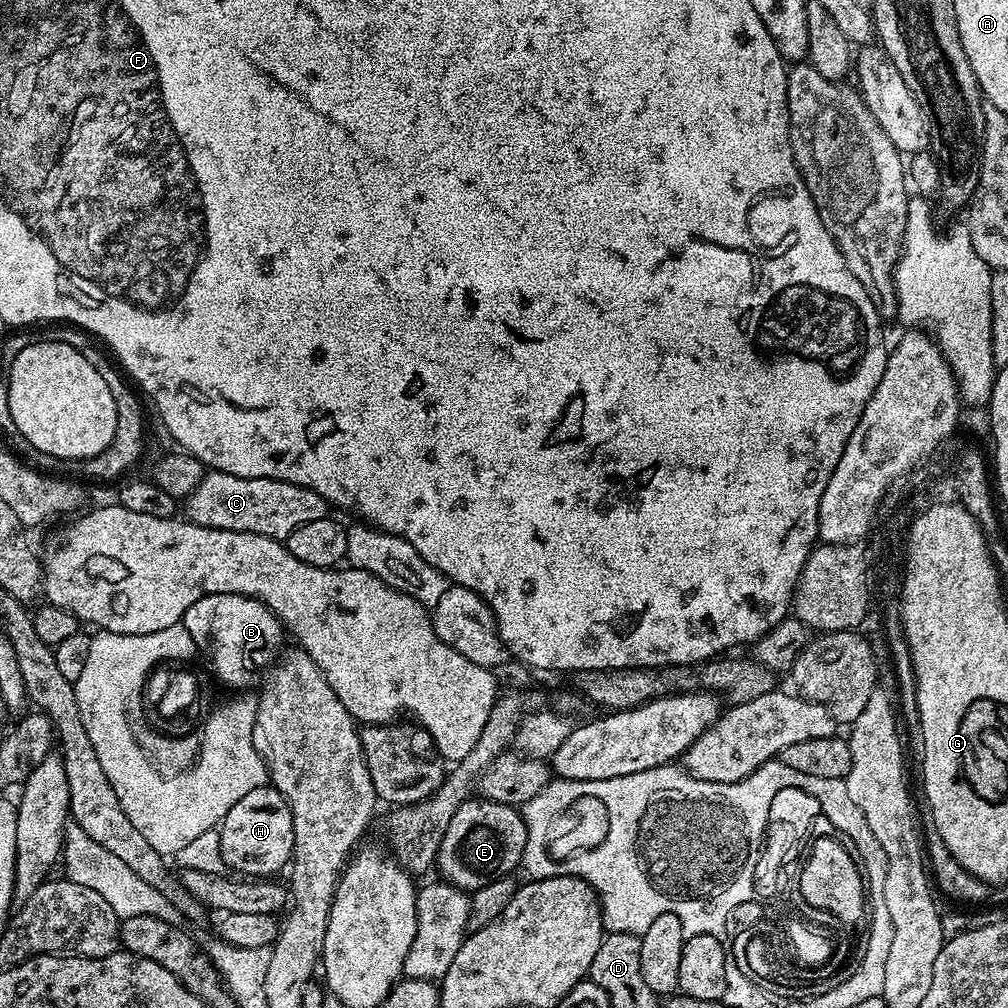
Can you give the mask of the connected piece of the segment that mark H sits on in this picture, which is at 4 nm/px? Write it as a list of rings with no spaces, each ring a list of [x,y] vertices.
[[[265,786],[250,790],[226,815],[219,825],[222,858],[233,873],[245,872],[248,878],[272,878],[275,872],[289,867],[294,846],[292,811],[277,788]]]

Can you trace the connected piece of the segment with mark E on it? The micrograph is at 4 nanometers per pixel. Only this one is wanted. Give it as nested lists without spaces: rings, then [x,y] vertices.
[[[470,798],[462,806],[458,806],[458,810],[454,813],[454,818],[450,821],[450,826],[446,830],[446,834],[442,838],[442,846],[438,846],[438,854],[436,855],[436,863],[434,865],[435,871],[439,873],[443,879],[447,880],[449,884],[456,888],[461,888],[464,892],[469,894],[476,892],[482,886],[486,886],[486,882],[494,882],[503,876],[512,876],[515,873],[515,868],[521,867],[524,851],[526,850],[526,822],[523,815],[511,804],[499,804],[498,802],[490,802],[483,798]]]

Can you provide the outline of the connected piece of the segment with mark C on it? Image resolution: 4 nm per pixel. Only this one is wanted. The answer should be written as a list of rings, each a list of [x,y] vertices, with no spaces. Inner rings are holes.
[[[205,471],[202,482],[188,497],[187,519],[198,526],[262,534],[281,542],[306,522],[318,522],[329,515],[330,505],[306,486],[270,478],[238,478],[225,472]]]

